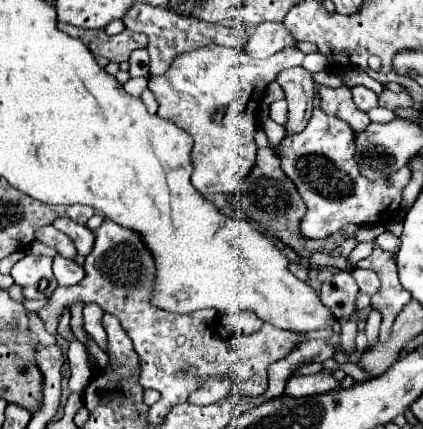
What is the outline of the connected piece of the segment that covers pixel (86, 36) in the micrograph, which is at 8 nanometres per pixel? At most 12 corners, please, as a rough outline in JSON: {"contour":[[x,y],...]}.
{"contour":[[58,23],[60,31],[78,37],[94,57],[128,61],[130,51],[148,39],[124,29],[108,37],[104,31],[76,29]]}

